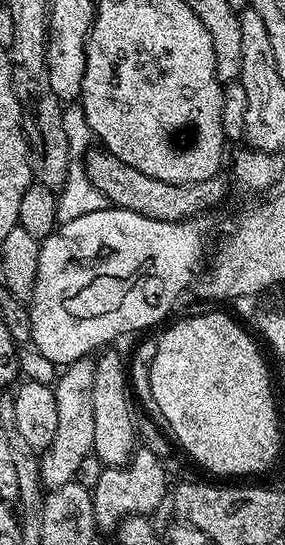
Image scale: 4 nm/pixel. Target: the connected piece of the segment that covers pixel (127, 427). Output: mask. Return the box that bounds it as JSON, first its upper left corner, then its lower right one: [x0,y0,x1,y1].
[92,349,137,467]

